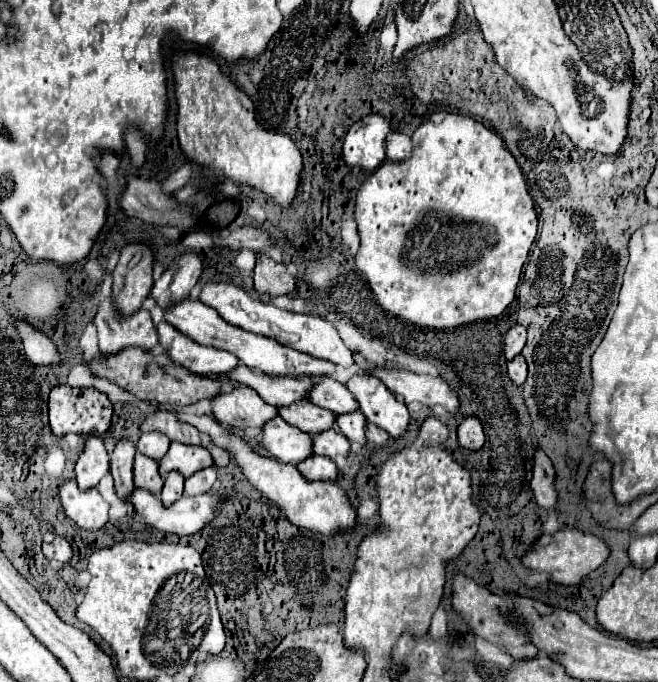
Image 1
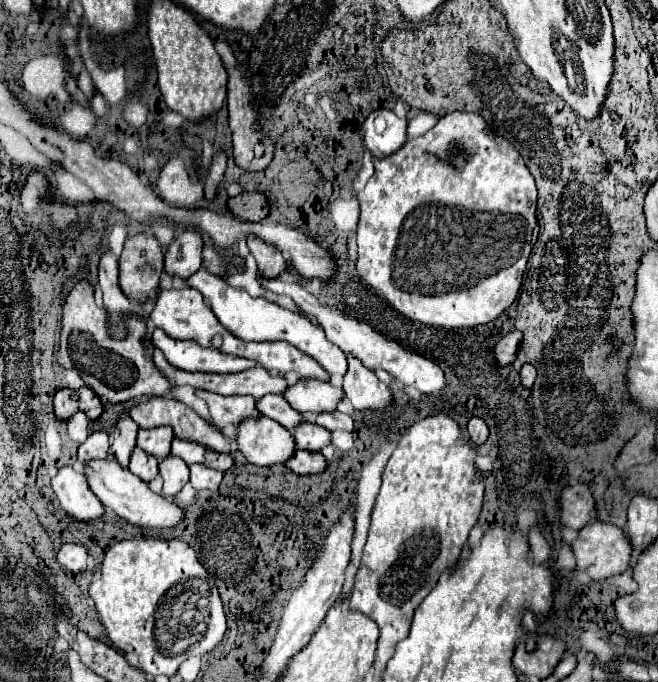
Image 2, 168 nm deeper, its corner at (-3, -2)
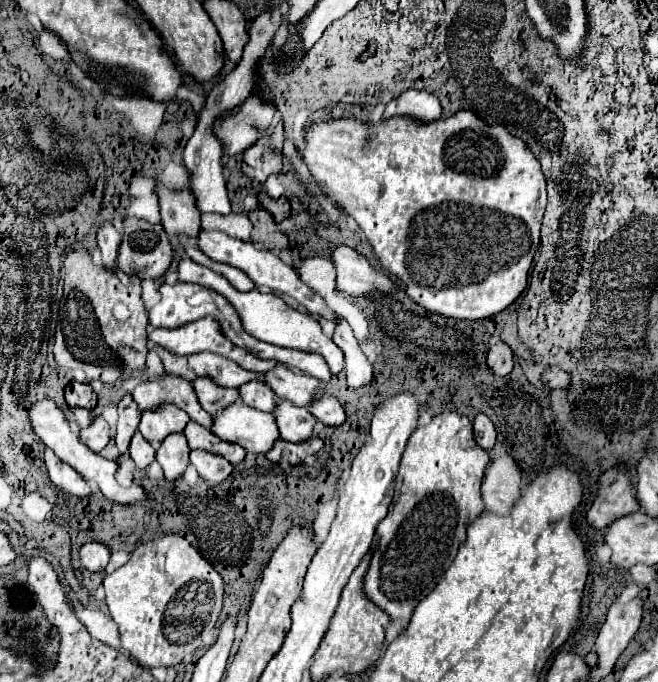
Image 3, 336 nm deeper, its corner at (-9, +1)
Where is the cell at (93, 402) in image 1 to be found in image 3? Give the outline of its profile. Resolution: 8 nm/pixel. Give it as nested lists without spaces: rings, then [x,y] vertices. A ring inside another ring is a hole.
[[[73,382],[65,388],[65,400],[71,408],[89,408],[93,410],[95,404],[97,404],[97,396],[93,392],[93,388],[89,384],[79,384],[79,382]]]

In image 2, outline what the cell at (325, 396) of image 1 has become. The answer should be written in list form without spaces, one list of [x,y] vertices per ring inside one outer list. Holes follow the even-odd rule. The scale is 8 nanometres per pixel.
[[[301,379],[297,385],[291,385],[283,397],[293,409],[319,415],[325,411],[337,411],[339,401],[343,399],[343,391],[319,379]]]

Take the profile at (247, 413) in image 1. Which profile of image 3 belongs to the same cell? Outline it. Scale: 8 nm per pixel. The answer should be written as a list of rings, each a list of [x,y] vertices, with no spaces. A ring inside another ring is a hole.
[[[197,376],[193,380],[193,388],[197,394],[199,404],[213,416],[219,414],[223,408],[227,408],[229,404],[239,400],[239,392],[235,388],[223,388],[219,384],[215,384],[211,378],[207,376]]]

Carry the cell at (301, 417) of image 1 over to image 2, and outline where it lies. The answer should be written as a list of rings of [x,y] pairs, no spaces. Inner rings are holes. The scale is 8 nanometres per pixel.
[[[265,395],[263,399],[257,401],[257,409],[265,417],[279,421],[289,431],[293,431],[293,427],[297,427],[297,423],[305,421],[305,417],[299,411],[293,411],[293,407],[289,407],[289,403],[285,403],[283,395]]]

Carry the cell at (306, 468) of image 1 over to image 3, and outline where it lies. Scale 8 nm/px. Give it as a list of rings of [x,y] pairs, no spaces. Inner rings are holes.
[[[313,436],[311,440],[305,440],[305,442],[299,442],[299,444],[293,444],[293,442],[285,442],[285,440],[277,440],[273,444],[273,448],[265,454],[267,460],[271,462],[279,462],[279,460],[287,460],[289,464],[299,464],[305,456],[311,456],[315,454],[317,450],[323,448],[323,442],[321,438]]]

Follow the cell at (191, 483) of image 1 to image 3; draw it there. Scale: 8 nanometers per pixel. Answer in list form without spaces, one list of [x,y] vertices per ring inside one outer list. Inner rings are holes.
[[[193,450],[191,452],[191,464],[197,468],[199,476],[209,486],[221,484],[233,470],[233,466],[223,456],[209,454],[209,452],[203,452],[203,450]]]

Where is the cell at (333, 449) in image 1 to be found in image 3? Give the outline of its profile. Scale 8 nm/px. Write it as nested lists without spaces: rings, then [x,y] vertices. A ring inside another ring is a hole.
[[[279,400],[273,410],[275,424],[279,428],[279,436],[287,442],[303,442],[313,436],[315,416],[307,412],[307,408],[299,408],[287,400]]]

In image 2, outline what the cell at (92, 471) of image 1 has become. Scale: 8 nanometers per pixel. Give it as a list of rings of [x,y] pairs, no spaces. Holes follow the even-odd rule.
[[[95,431],[87,437],[85,443],[79,445],[77,461],[87,463],[93,459],[107,459],[107,449],[109,449],[109,437],[105,431]]]

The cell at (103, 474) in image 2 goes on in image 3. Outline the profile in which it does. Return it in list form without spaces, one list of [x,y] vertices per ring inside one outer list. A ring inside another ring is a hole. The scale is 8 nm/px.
[[[45,398],[45,400],[39,400],[35,404],[31,404],[29,408],[29,420],[31,420],[31,428],[33,432],[37,434],[37,438],[47,446],[51,448],[63,462],[71,464],[83,478],[87,478],[89,482],[97,484],[99,490],[103,492],[105,498],[113,500],[113,502],[119,502],[119,504],[133,504],[133,502],[141,502],[145,498],[145,492],[143,488],[133,482],[131,488],[121,488],[117,482],[115,482],[115,472],[117,472],[117,462],[115,460],[107,460],[95,452],[91,452],[81,440],[79,440],[79,434],[71,432],[67,420],[65,420],[65,414],[57,408],[55,400],[51,398]]]

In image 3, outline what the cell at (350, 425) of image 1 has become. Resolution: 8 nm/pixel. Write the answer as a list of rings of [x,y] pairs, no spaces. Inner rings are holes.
[[[323,394],[319,400],[313,400],[307,408],[319,422],[327,424],[327,426],[339,426],[345,422],[345,412],[341,408],[341,404],[333,398]]]

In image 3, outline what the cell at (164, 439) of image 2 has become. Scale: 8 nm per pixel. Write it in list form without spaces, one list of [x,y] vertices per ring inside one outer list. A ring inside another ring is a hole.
[[[163,404],[163,408],[155,408],[143,414],[139,432],[151,444],[159,444],[171,432],[183,432],[189,420],[191,418],[181,408],[175,408],[173,404]]]

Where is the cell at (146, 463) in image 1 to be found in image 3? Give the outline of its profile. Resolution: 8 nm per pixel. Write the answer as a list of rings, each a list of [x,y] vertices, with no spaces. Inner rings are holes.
[[[135,432],[135,436],[131,438],[129,454],[131,454],[133,462],[137,464],[137,468],[141,468],[141,470],[145,470],[155,460],[155,448],[141,436],[141,432]]]

